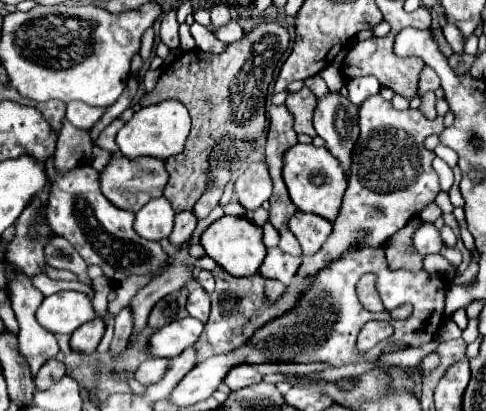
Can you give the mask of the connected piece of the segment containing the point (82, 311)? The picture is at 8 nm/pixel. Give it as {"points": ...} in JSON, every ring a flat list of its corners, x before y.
{"points":[[56,292,40,304,36,320,52,334,72,334,78,326,94,318,94,308,82,292]]}

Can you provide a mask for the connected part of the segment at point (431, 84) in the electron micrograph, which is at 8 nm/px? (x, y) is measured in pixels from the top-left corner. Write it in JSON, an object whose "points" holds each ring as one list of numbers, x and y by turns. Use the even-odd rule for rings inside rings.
{"points":[[424,66,422,72,420,72,420,80,418,80,418,92,420,92,420,96,424,96,426,92,434,92,438,88,440,88,438,74,432,68]]}

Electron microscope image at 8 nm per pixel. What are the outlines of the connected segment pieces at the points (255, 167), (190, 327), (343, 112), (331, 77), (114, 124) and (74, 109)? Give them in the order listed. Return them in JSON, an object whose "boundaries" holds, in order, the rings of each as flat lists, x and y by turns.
{"boundaries":[[[252,162,248,170,234,184,236,200,254,212,272,196,272,180,268,176,268,166,264,162]],[[184,318,166,324,164,328,156,330,150,338,150,352,152,356,160,358,174,358,186,348,194,346,200,338,200,332,204,330,204,324,196,318]],[[326,94,318,98,314,110,314,128,324,138,326,148,342,164,346,178,350,176,352,150,360,136,358,108,342,94]],[[333,65,327,66,319,74,324,79,329,91,331,92,339,92,344,86,340,71,336,69]],[[120,118,112,120,112,122,100,132,100,136,94,140,94,144,100,146,102,150,110,152,110,154,118,154,120,148,118,148,118,144,116,144,116,134,118,134,118,130,120,130,122,126,124,126,124,120,120,120]],[[70,102,66,106,66,118,80,130,90,130,100,116,104,114,104,108,94,108,84,102]]]}

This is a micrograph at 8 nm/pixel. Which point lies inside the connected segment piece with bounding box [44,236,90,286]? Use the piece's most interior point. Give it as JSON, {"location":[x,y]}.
{"location":[60,254]}

